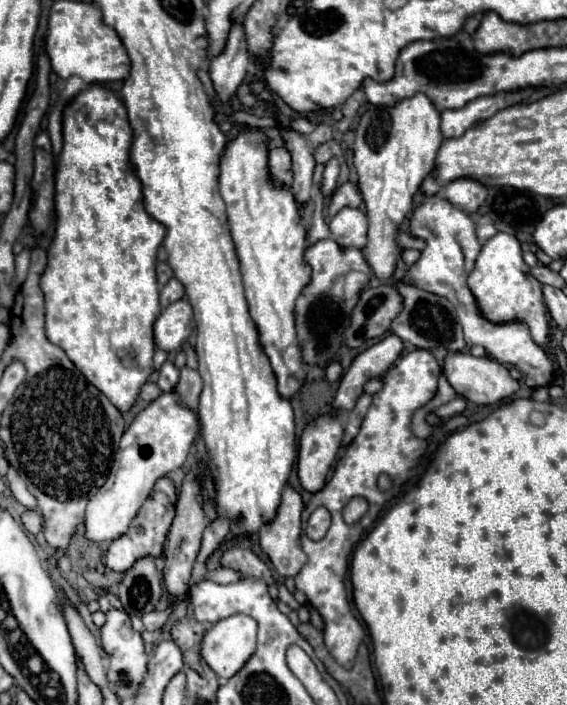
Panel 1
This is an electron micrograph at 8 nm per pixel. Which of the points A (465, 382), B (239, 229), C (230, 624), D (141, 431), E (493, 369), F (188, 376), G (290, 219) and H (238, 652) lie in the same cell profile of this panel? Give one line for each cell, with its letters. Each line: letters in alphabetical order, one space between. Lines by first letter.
A E
B G
C H
D
F

